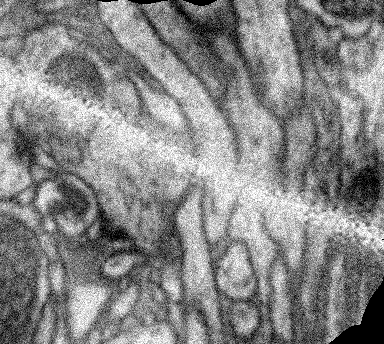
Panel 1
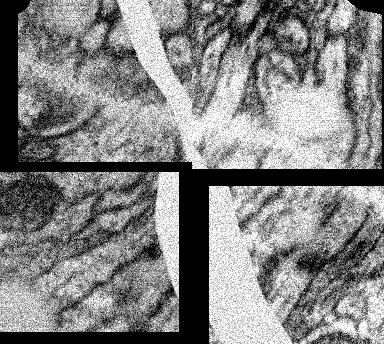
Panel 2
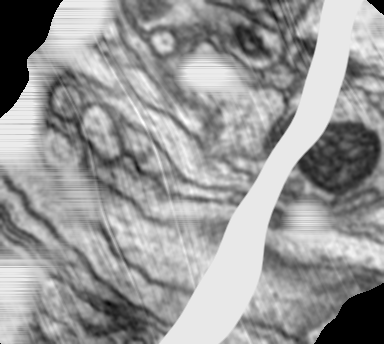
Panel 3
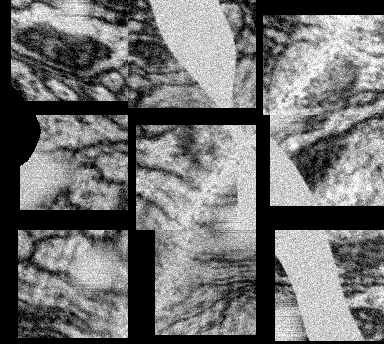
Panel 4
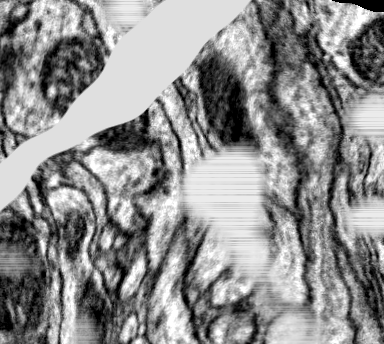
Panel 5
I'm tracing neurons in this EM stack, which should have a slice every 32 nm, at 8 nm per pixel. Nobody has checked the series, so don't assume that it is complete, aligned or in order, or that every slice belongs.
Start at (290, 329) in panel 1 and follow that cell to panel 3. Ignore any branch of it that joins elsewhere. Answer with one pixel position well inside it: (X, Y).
(57, 151)

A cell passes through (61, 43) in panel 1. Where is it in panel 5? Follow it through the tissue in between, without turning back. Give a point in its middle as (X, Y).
(54, 77)

